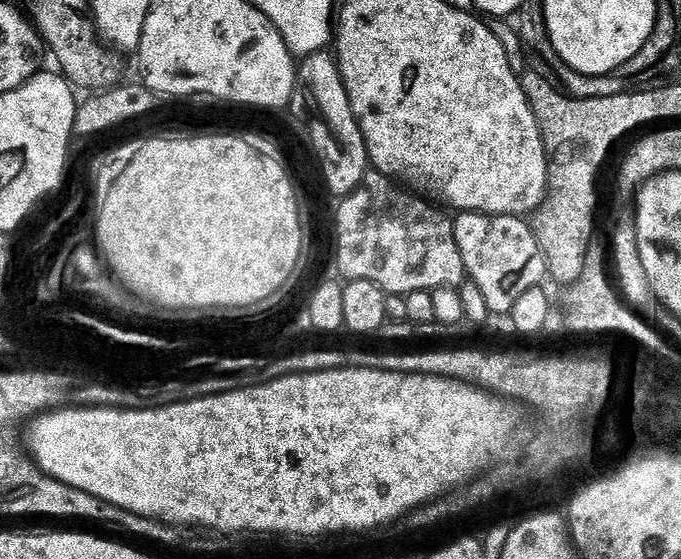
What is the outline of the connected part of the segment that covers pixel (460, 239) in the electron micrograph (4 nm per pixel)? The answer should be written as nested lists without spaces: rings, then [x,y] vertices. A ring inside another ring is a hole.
[[[460,212],[457,217],[456,241],[467,279],[482,290],[489,313],[511,313],[514,302],[526,290],[541,287],[548,276],[548,263],[536,241],[533,225],[519,216],[490,216],[482,212]]]

